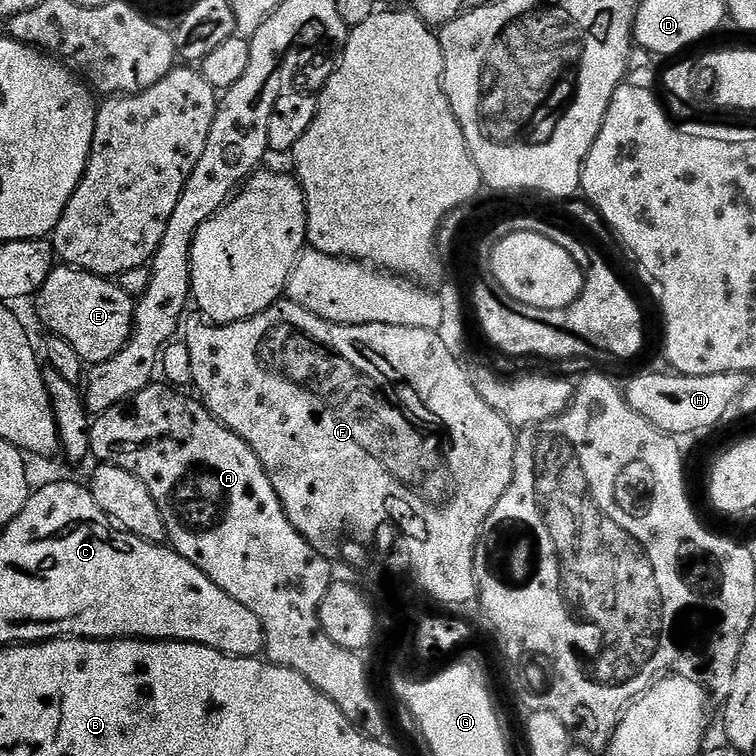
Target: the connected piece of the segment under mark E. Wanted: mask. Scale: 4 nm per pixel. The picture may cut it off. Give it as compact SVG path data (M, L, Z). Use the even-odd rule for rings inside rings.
M53 267L40 291L34 296L36 312L52 336L62 338L78 350L89 365L101 364L124 349L136 318L136 300L120 289L115 279L95 276L79 268Z

